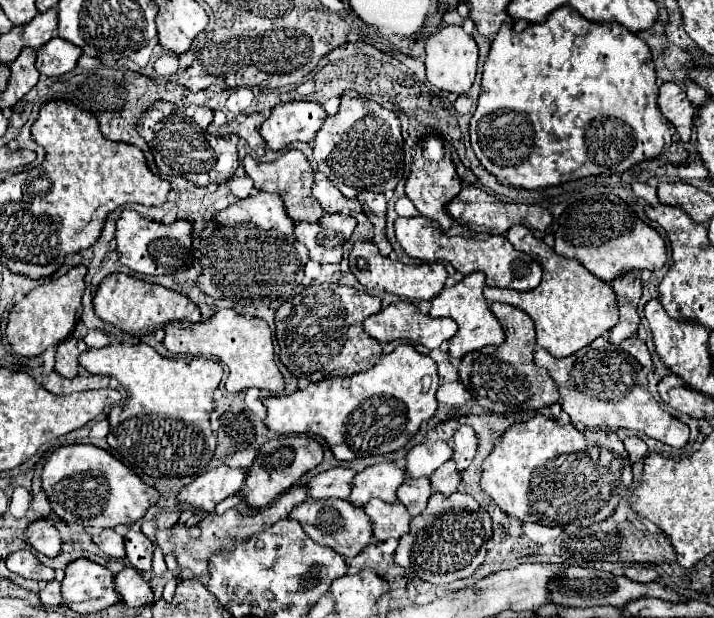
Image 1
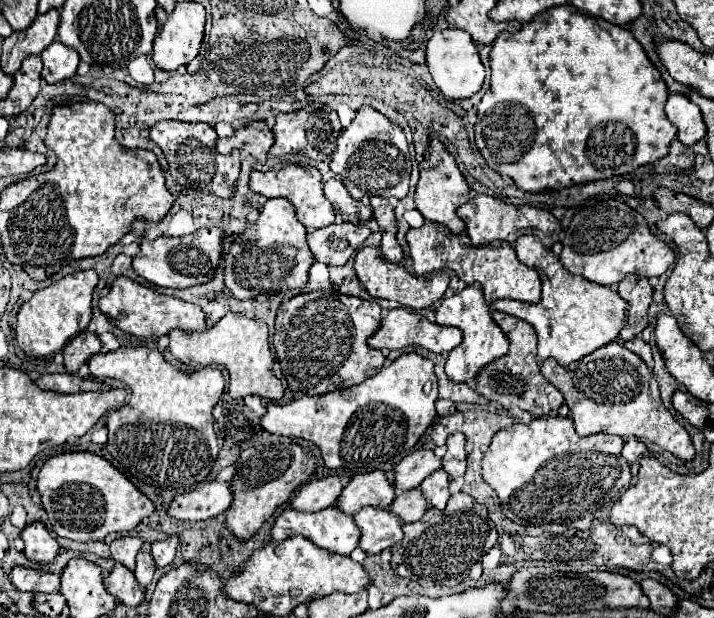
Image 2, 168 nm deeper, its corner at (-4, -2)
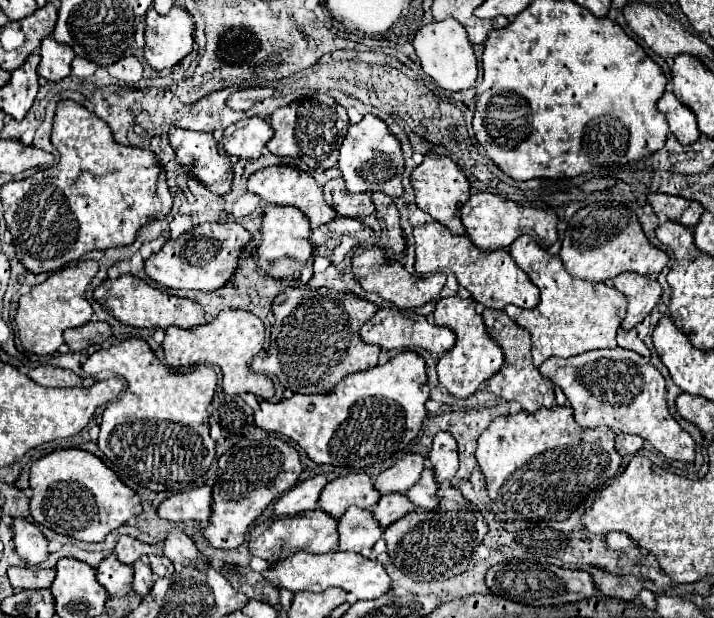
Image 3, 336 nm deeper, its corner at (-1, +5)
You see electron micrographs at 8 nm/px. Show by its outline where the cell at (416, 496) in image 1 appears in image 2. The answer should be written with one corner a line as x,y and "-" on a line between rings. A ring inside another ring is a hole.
411,489
411,491
403,491
395,497
395,501
389,505
389,511
397,513
403,523
413,523
413,521
419,521
423,517
423,513
429,509
429,501
425,499
423,491
417,489

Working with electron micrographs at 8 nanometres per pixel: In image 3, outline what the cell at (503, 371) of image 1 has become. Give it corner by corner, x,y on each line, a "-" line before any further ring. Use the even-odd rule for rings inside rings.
486,308
482,318
484,318
484,324
486,324
486,332
498,342
498,346
506,354
506,362
504,362
502,370
498,374
494,374
486,382
486,388
490,392
494,392
496,396
504,398
504,400
516,400
522,409
529,413
535,413
542,406
550,408
554,404
554,388
552,388
552,382
546,380
538,372
538,368
532,364
532,358
530,358
530,334
526,330
518,328
504,312

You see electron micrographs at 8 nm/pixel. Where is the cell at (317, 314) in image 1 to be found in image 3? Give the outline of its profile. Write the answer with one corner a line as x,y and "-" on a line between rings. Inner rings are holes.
286,288
286,292
274,300
272,312
276,322
262,368
264,374
276,376
286,390
298,394
326,394
344,376
370,370
378,364
380,348
364,344
358,336
360,326
376,312
376,306
364,298
338,294
328,288

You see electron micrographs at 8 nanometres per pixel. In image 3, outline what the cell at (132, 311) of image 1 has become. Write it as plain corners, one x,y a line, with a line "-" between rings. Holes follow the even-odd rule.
124,274
116,280
104,280
96,290
94,290
96,302
112,314
116,320
128,326
138,326
138,328
168,328
168,326
178,326
178,328
194,328
204,324
204,312
202,306
198,306
194,300
178,298
178,296
168,296
166,292
152,288
146,284
142,278
136,278
132,274

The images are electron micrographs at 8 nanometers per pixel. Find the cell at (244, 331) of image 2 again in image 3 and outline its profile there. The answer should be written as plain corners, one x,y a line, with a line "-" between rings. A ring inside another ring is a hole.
222,310
210,324
196,326
192,330
182,330
176,326
170,326
166,330
166,338
162,342
166,364
170,368
180,366
196,366
196,364
216,364
222,368
222,388
224,394
242,394
252,392
264,400
270,400
274,396
274,384
264,374
258,374
250,368
252,358
262,350
264,346
264,324
254,314
246,310

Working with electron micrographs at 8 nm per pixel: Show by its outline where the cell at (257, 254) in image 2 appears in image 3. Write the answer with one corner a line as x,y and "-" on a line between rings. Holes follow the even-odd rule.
272,204
266,208
264,224
262,224
262,244
256,250
258,268
262,272
280,278
294,280
302,286
312,278
313,245
310,240
310,220
298,212
298,208
274,208

